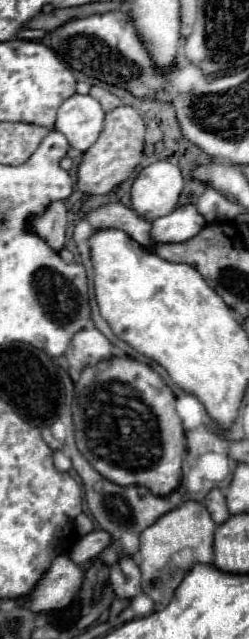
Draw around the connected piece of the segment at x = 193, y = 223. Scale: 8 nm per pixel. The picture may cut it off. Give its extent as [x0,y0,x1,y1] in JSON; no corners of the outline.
[151,204,205,242]

